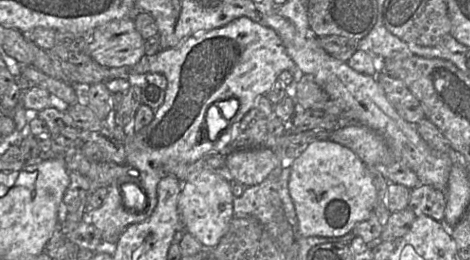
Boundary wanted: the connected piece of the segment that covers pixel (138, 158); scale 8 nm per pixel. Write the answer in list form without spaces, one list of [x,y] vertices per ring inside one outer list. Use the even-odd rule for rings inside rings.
[[[239,17],[222,27],[187,37],[173,48],[148,56],[148,60],[149,72],[161,73],[167,79],[165,98],[151,123],[127,136],[123,143],[126,164],[139,171],[140,187],[146,193],[147,207],[143,211],[126,209],[122,203],[122,184],[112,183],[102,205],[87,215],[88,221],[100,231],[103,242],[107,244],[116,244],[126,227],[151,216],[157,205],[157,186],[166,175],[164,165],[169,159],[193,163],[208,154],[226,153],[240,121],[253,108],[256,100],[271,89],[284,70],[293,74],[287,96],[294,100],[299,82],[299,71],[279,35],[272,28],[248,17]],[[231,97],[237,98],[239,107],[228,120],[228,125],[217,136],[210,131],[205,136],[208,108]]]

